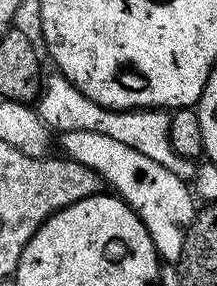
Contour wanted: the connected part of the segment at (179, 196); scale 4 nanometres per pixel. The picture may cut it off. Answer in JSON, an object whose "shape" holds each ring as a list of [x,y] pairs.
{"shape":[[[70,131],[61,132],[58,139],[67,158],[74,159],[99,174],[102,181],[109,188],[114,187],[115,194],[123,198],[142,219],[161,260],[170,265],[179,262],[185,235],[196,214],[196,201],[189,184],[158,161],[109,135],[96,131]]]}

